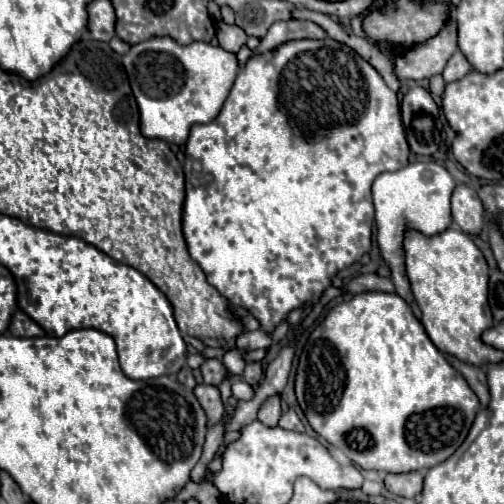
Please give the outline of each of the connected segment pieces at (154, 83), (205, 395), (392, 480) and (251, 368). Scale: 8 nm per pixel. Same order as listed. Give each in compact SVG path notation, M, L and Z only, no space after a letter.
M152 38L132 44L130 50L122 56L122 64L126 68L130 88L140 110L142 134L146 138L162 138L170 144L184 144L194 124L208 124L210 120L214 120L214 116L218 116L238 74L236 56L222 50L220 46L210 46L206 42L192 42L188 46L180 46L172 38Z
M198 384L198 386L194 388L194 396L198 396L198 402L202 404L202 408L204 408L204 412L206 412L208 426L214 426L214 424L222 422L222 418L224 418L224 402L222 402L222 398L220 398L218 386Z
M406 472L406 474L386 474L386 490L404 498L418 498L422 492L424 474L422 472Z
M254 362L254 364L246 364L246 368L244 368L244 380L246 380L252 388L258 386L260 378L262 378L262 366L260 366L258 362Z

